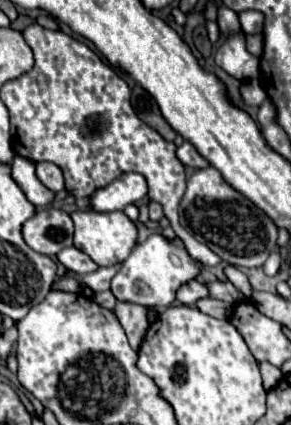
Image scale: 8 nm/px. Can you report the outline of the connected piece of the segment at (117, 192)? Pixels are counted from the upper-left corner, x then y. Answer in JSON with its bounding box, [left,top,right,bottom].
[91,173,149,211]

